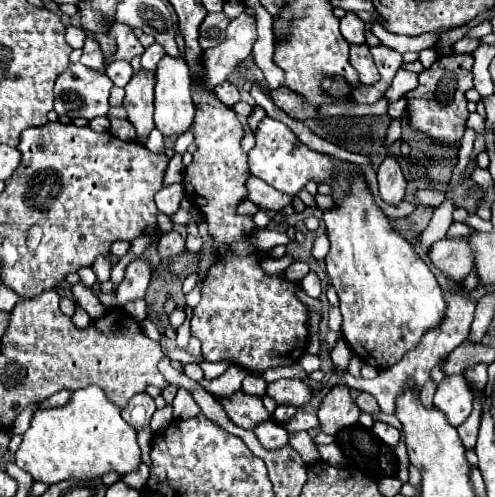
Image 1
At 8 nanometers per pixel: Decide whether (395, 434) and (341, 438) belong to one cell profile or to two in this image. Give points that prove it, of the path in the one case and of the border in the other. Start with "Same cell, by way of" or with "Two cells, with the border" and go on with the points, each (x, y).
Two cells, with the border (372, 430), (373, 433), (377, 437), (379, 437), (381, 441), (383, 441), (383, 443), (386, 443), (387, 445), (389, 445), (389, 447), (394, 448)

